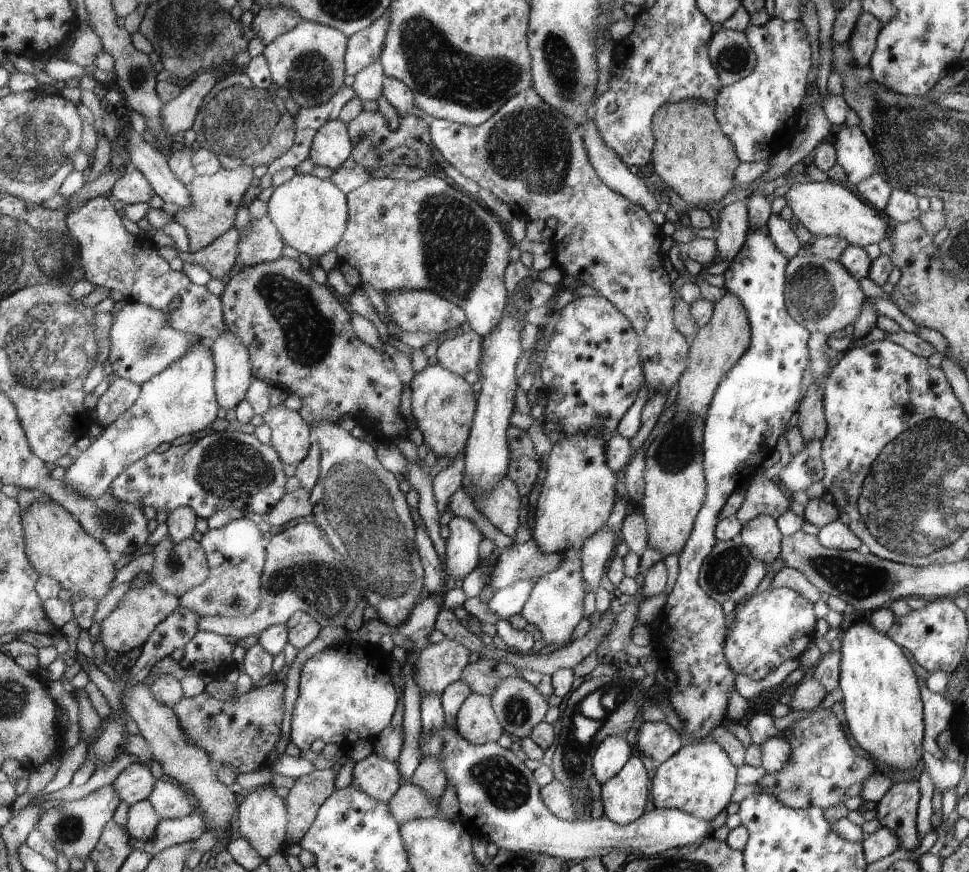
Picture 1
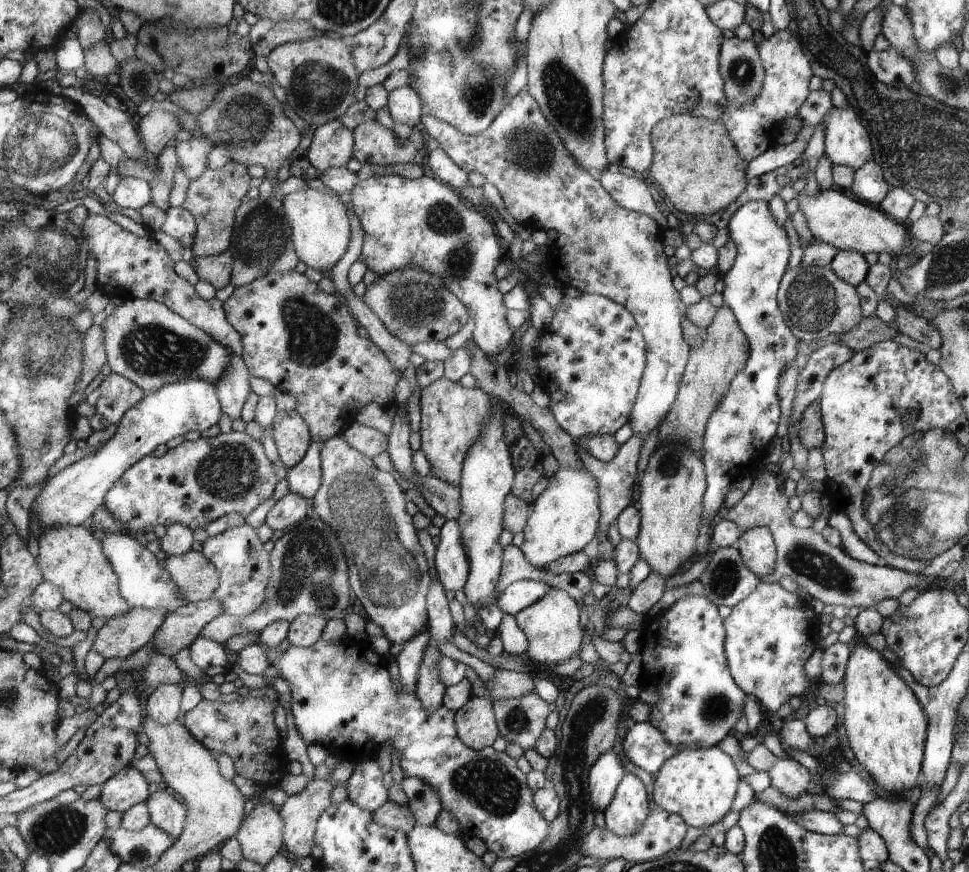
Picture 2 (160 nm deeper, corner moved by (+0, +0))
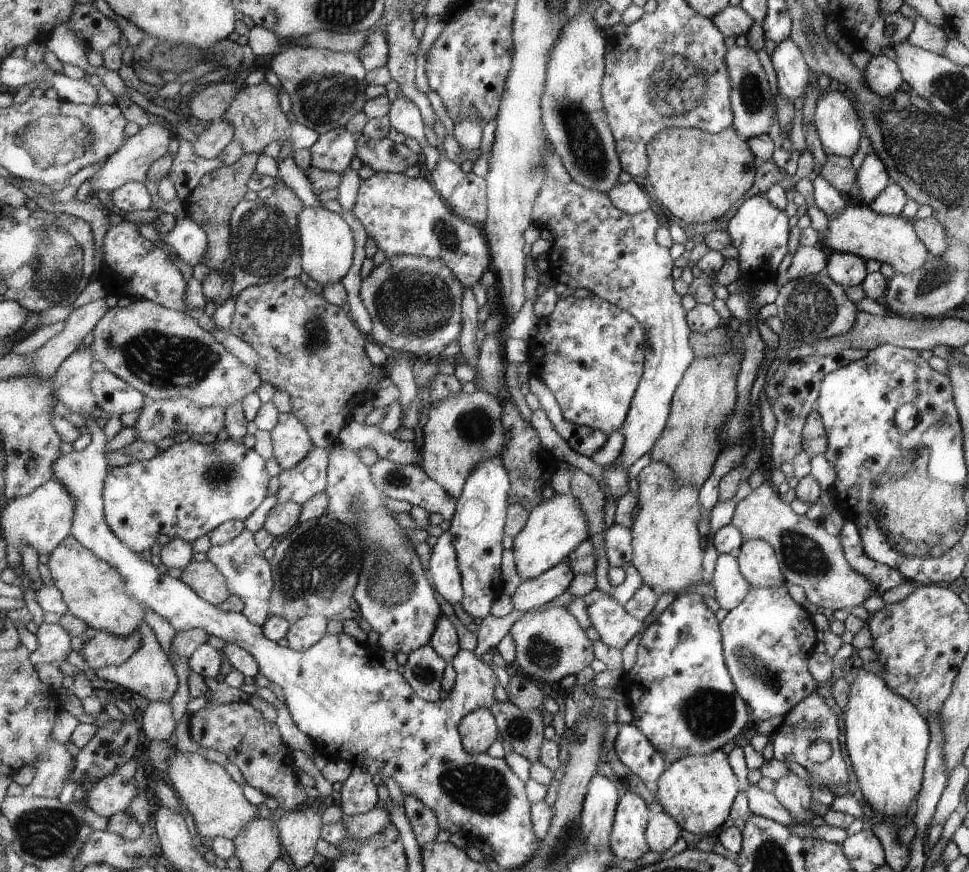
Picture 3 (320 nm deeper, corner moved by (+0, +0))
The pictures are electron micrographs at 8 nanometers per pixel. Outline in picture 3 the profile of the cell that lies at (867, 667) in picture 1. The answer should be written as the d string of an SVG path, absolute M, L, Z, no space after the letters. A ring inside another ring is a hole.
M862 668L859 671L858 677L851 684L849 701L844 709L846 740L843 745L847 746L848 758L851 758L855 778L858 779L865 801L874 812L882 814L885 820L894 822L896 818L904 817L921 791L925 758L931 741L929 724L909 700L898 696L886 686L883 674L868 673Z

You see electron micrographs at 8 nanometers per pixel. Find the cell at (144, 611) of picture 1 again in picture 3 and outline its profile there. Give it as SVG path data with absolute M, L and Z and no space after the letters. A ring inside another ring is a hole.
M138 630L126 638L98 631L93 638L83 644L79 653L92 670L99 671L104 665L122 665L140 645L142 642Z

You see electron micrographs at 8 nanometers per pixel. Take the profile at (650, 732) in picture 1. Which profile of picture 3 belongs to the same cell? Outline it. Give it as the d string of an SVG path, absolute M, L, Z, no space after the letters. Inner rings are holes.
M632 722L621 725L613 743L620 762L652 788L669 767L655 746Z

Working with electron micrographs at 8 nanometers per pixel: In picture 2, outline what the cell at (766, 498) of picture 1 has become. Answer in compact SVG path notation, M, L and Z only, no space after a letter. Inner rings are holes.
M765 470L764 474L753 479L751 488L738 504L732 508L727 508L725 505L720 507L717 516L720 520L737 524L742 533L756 527L768 527L778 547L778 560L775 562L775 570L763 576L761 581L779 583L780 578L788 576L798 586L807 590L814 600L820 600L824 604L867 609L878 605L884 599L897 599L908 588L916 588L919 591L927 589L933 580L892 567L872 566L853 559L842 546L837 547L826 542L821 532L812 527L797 527L793 523L793 514L788 508L788 498L780 490L778 478Z

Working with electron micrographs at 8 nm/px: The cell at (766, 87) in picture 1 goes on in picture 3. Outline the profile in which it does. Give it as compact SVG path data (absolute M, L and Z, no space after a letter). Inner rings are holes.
M788 38L777 44L772 52L771 61L777 74L779 94L790 102L800 98L807 89L811 74L803 51Z

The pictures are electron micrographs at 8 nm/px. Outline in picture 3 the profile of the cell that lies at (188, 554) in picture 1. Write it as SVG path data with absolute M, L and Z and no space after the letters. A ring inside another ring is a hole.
M190 561L182 570L180 579L195 590L206 602L220 606L232 594L226 576L210 561Z

